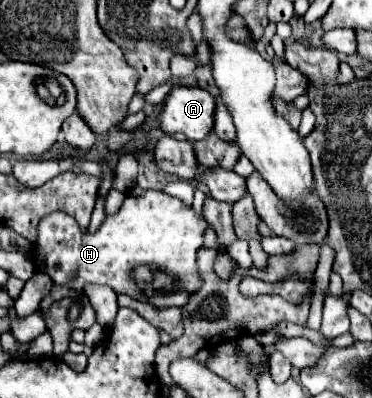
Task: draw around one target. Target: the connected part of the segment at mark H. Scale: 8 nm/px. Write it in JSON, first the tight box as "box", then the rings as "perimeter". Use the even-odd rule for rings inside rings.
{"box":[30,187,206,307],"perimeter":[[[136,187],[136,195],[126,195],[120,211],[106,215],[96,233],[82,231],[74,217],[64,211],[46,215],[38,225],[38,241],[32,245],[30,255],[38,271],[46,273],[54,283],[68,285],[76,295],[86,285],[108,285],[116,293],[148,301],[156,307],[182,307],[190,297],[190,291],[198,289],[196,251],[202,247],[206,221],[198,219],[194,209],[180,199],[162,191],[150,191]],[[146,265],[164,271],[174,279],[178,291],[152,291],[148,297],[134,281],[134,269]]]}

